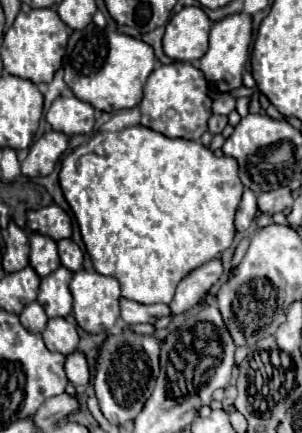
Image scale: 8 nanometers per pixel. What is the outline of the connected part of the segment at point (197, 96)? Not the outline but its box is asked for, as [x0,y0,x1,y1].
[140,63,212,141]

